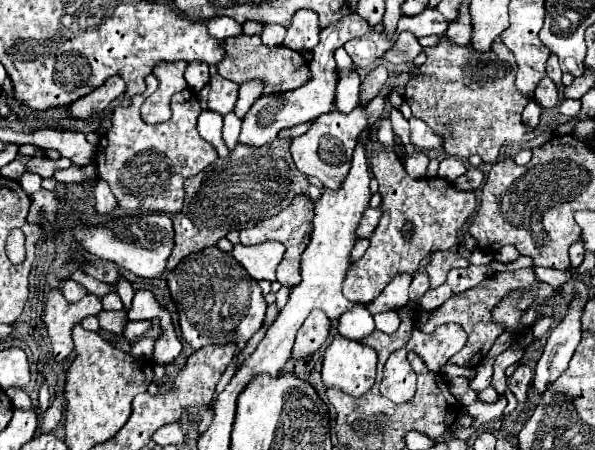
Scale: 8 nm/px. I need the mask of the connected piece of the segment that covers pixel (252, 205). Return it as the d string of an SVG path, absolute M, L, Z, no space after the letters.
M274 140L260 148L238 144L228 158L218 158L206 172L186 180L184 208L172 216L174 222L174 252L170 254L170 270L174 270L188 254L214 246L230 230L242 230L254 222L280 214L290 200L306 194L310 188L308 178L296 172L290 156L290 140Z

